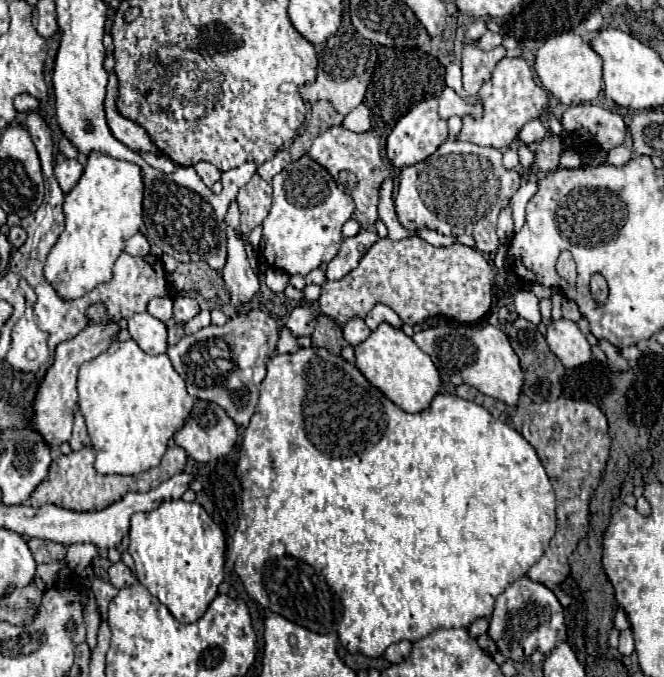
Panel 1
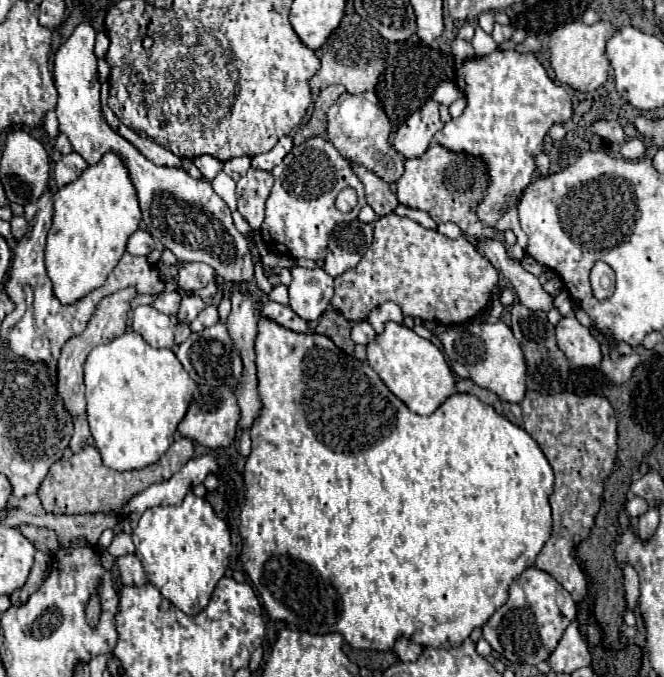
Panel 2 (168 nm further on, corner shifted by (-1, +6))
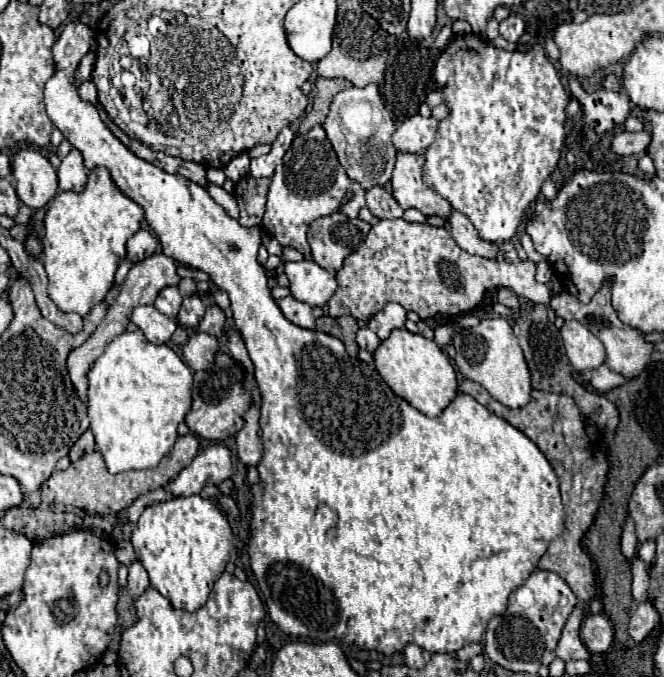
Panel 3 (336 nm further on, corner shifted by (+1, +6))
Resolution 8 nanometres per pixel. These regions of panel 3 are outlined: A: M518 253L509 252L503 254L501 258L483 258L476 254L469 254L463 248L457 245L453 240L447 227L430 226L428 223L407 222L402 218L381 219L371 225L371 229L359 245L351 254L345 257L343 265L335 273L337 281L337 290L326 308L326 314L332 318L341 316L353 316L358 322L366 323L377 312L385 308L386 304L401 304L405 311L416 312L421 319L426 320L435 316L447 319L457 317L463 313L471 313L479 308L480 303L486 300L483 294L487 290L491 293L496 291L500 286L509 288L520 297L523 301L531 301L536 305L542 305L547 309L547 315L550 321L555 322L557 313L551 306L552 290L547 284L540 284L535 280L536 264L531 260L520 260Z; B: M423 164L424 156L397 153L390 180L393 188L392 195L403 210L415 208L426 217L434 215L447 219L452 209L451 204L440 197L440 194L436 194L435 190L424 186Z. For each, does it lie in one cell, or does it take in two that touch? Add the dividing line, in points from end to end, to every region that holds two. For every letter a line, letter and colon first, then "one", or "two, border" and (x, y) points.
A: one
B: one

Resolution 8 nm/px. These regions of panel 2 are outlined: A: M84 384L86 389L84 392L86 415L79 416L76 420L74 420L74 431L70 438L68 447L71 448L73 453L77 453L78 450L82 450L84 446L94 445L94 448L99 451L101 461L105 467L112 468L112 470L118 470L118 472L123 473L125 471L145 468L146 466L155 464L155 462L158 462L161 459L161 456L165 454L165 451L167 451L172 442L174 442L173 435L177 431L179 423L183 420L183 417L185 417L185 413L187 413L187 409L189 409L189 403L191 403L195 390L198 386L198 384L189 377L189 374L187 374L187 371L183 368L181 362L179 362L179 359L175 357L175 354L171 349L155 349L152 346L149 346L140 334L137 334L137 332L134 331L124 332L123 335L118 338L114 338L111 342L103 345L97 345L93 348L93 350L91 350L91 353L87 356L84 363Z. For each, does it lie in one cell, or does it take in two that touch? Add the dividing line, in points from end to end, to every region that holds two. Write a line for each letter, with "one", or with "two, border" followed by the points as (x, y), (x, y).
A: two, border (86, 415), (89, 430), (94, 444)

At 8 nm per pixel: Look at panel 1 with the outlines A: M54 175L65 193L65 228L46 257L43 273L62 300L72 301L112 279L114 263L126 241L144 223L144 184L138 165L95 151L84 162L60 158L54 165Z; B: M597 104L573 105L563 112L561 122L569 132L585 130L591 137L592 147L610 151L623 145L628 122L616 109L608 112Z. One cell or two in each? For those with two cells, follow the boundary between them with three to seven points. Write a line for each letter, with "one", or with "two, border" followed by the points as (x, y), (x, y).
A: two, border (84, 162), (81, 175), (65, 193)
B: one

